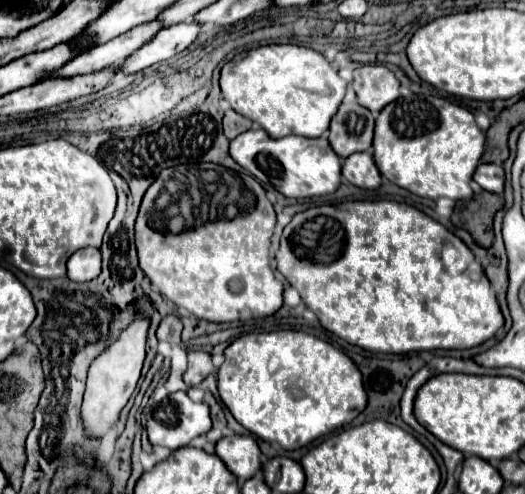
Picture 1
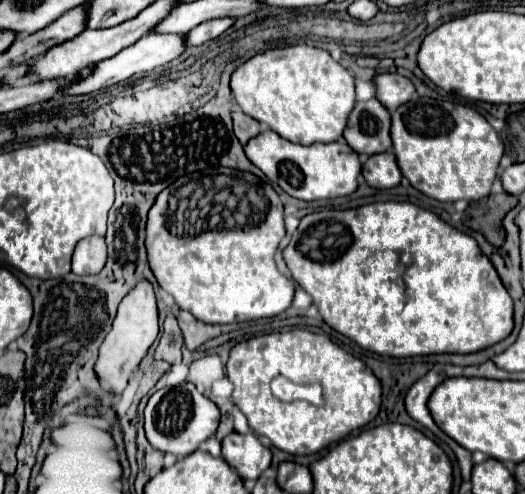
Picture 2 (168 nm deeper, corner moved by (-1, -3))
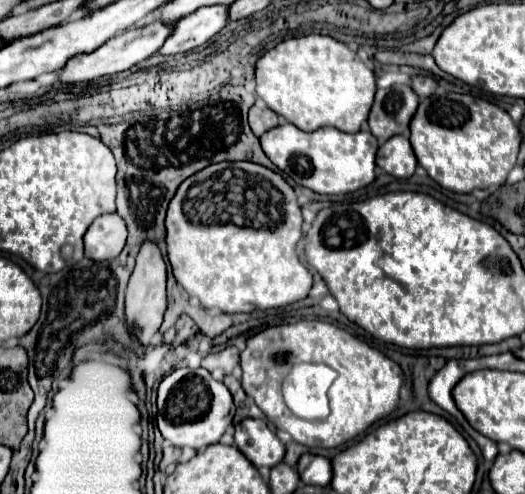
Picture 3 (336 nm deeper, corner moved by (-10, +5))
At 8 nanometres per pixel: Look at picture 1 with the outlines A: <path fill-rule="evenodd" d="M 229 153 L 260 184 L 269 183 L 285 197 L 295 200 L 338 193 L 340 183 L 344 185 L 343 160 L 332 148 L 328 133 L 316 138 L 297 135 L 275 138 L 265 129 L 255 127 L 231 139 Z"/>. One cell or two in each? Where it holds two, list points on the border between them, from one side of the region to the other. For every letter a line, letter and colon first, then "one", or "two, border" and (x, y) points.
A: one

